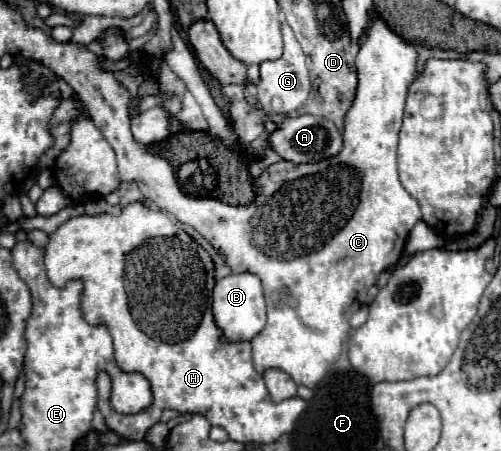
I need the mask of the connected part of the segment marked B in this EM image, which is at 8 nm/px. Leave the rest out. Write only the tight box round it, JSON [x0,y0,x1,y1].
[212,272,266,342]

